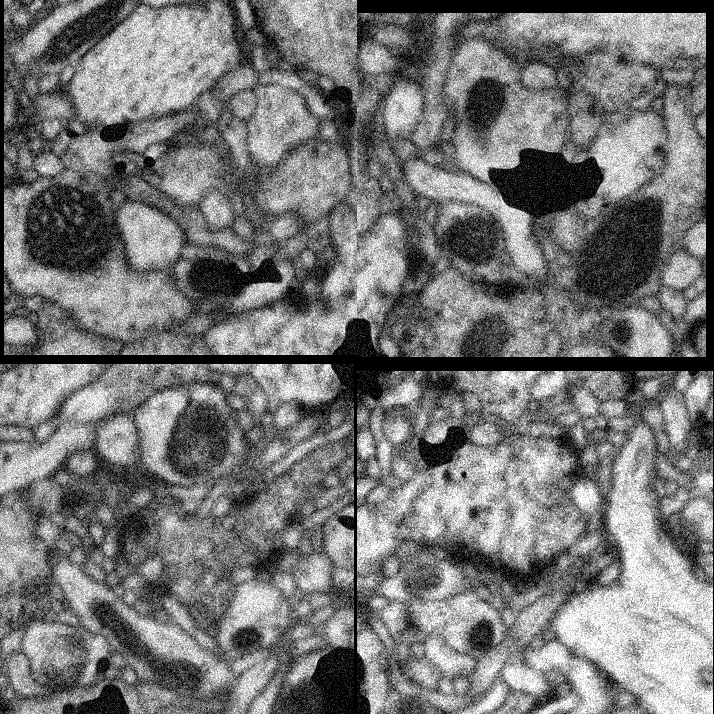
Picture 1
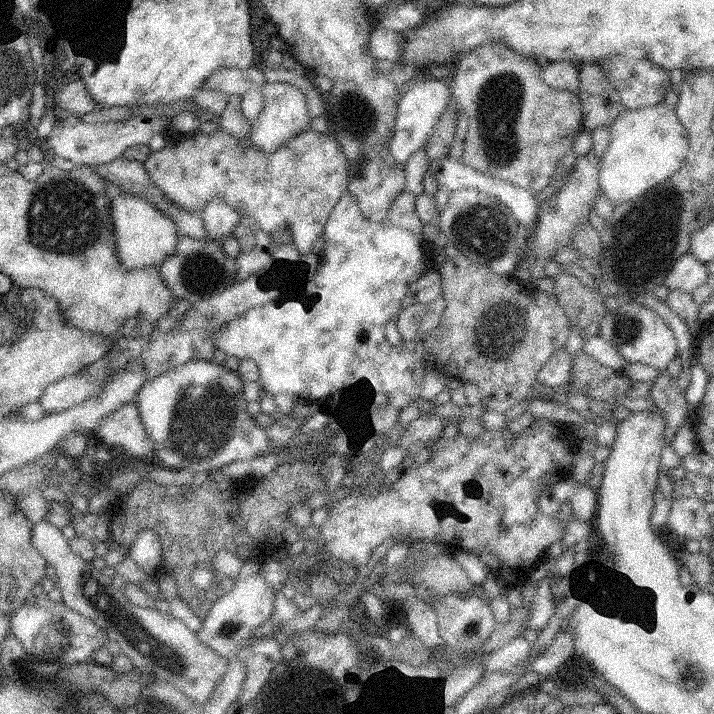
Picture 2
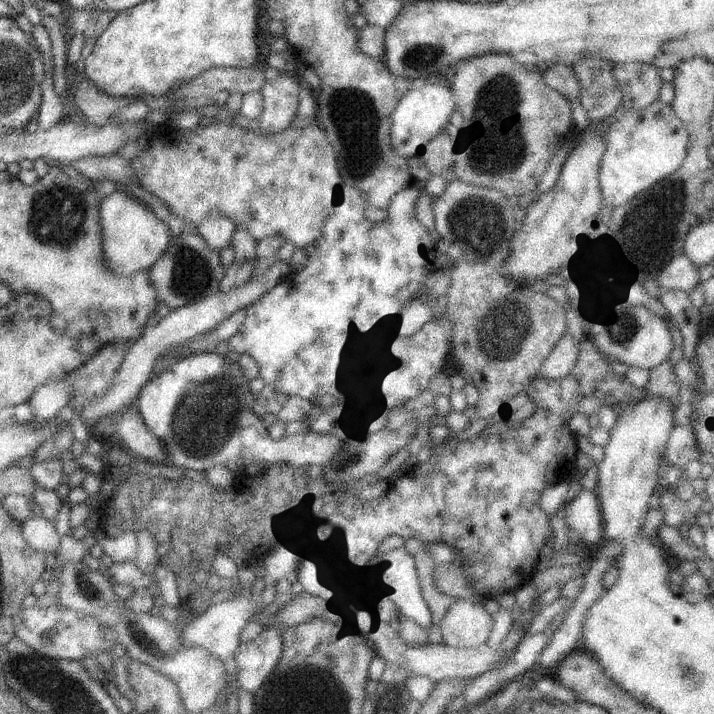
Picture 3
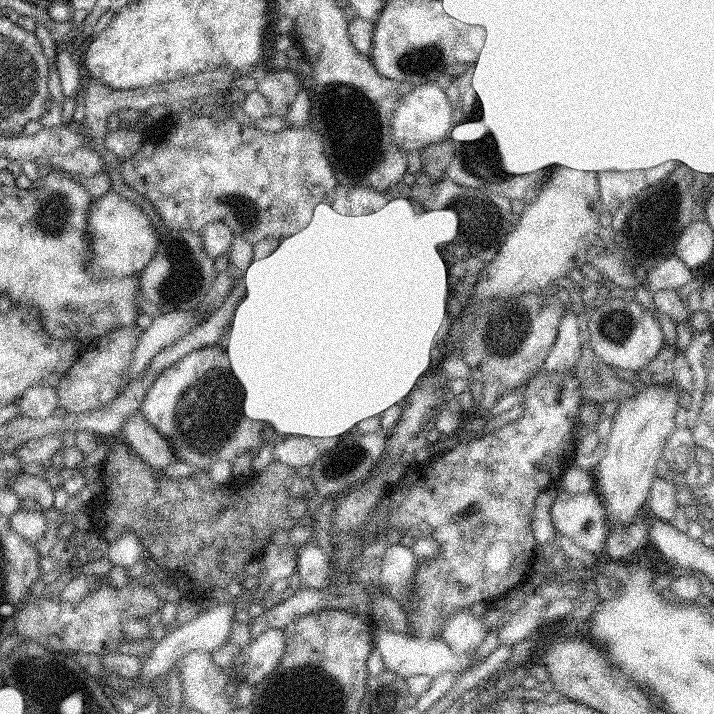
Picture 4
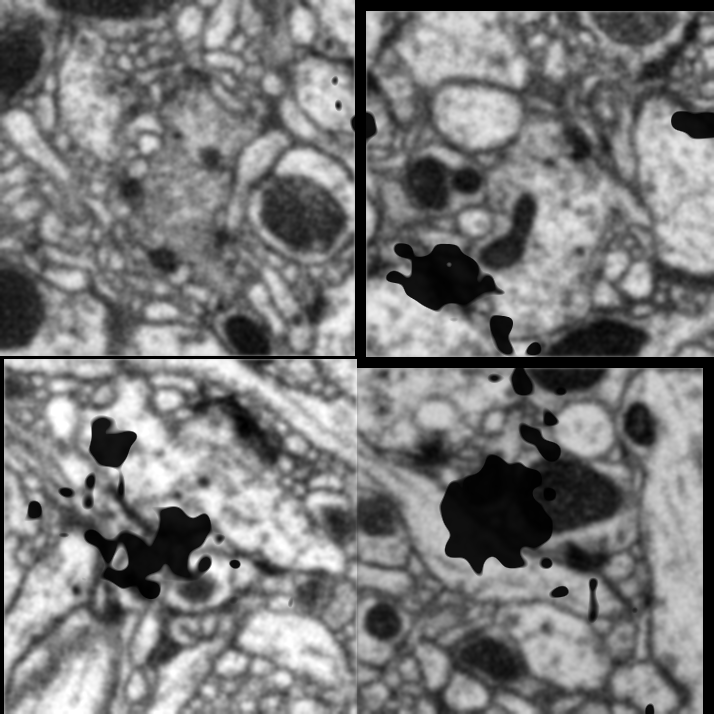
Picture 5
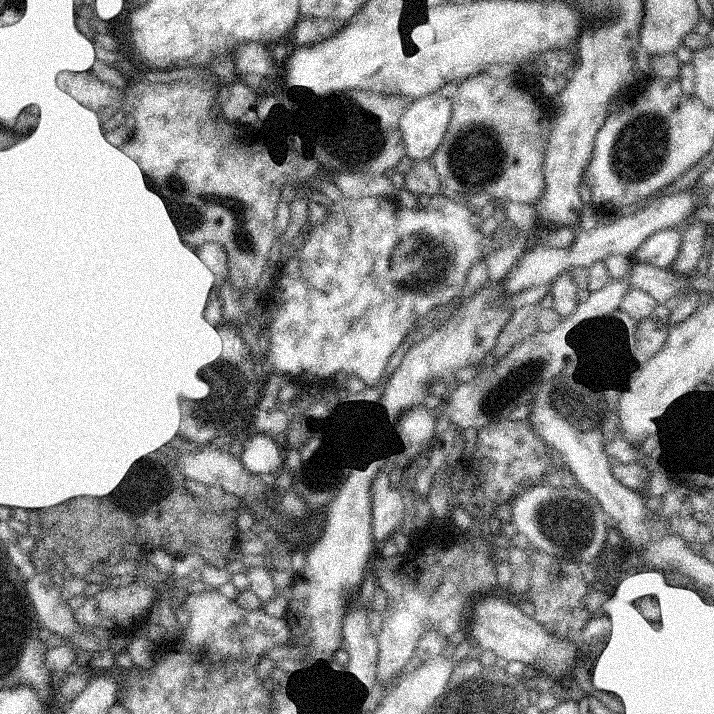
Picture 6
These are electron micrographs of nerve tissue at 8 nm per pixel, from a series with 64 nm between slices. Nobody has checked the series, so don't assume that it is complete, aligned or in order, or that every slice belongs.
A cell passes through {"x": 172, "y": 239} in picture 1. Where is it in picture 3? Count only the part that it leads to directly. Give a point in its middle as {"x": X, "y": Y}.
{"x": 133, "y": 238}

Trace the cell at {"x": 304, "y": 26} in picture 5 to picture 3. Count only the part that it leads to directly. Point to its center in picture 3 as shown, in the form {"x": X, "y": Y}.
{"x": 50, "y": 399}

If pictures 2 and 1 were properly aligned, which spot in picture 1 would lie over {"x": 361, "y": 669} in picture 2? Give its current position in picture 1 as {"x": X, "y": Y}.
{"x": 373, "y": 682}

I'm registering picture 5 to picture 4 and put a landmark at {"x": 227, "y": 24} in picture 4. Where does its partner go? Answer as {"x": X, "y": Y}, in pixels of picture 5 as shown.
{"x": 695, "y": 229}

